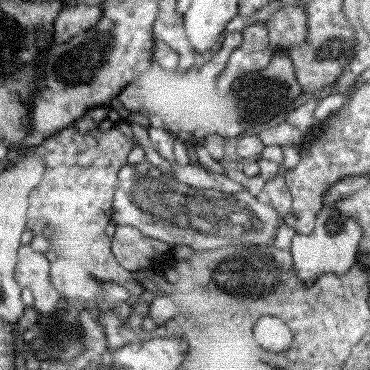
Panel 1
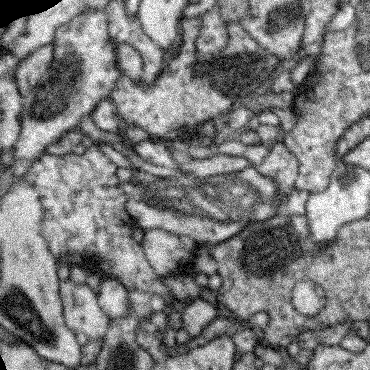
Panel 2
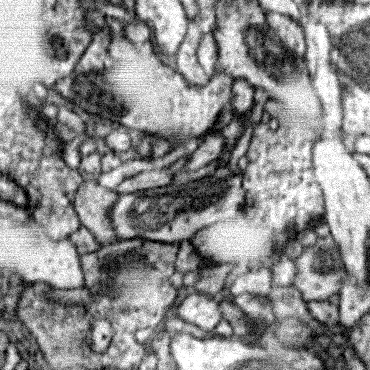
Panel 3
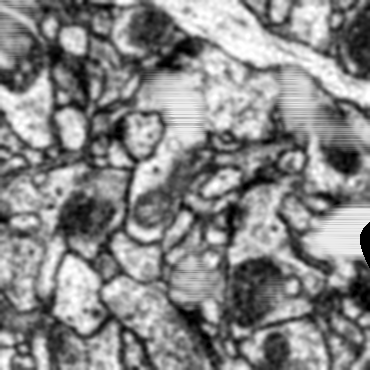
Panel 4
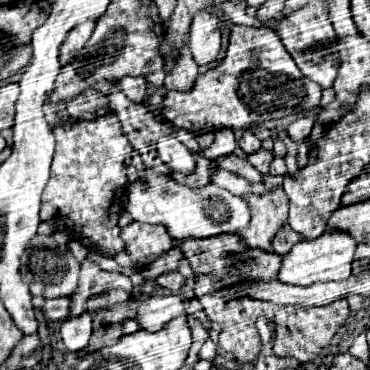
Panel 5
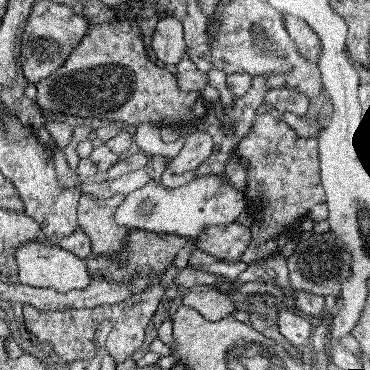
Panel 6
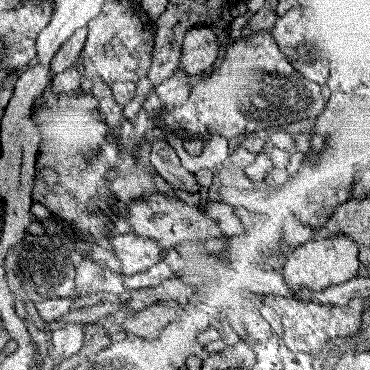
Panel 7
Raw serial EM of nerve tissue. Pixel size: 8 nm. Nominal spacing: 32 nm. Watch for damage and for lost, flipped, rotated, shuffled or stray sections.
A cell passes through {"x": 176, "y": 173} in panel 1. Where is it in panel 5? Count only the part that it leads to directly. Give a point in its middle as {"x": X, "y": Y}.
{"x": 222, "y": 178}

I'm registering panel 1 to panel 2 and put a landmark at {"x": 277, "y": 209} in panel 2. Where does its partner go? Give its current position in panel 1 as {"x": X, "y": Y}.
{"x": 265, "y": 237}

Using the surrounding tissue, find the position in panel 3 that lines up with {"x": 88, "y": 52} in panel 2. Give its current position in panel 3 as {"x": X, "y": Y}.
{"x": 236, "y": 30}

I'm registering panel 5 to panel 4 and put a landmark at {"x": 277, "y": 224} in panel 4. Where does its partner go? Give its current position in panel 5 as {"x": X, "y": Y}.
{"x": 197, "y": 86}

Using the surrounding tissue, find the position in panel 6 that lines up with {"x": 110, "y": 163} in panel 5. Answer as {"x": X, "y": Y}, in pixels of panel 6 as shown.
{"x": 260, "y": 164}

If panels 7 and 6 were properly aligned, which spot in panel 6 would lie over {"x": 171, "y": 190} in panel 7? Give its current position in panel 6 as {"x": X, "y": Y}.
{"x": 191, "y": 177}

